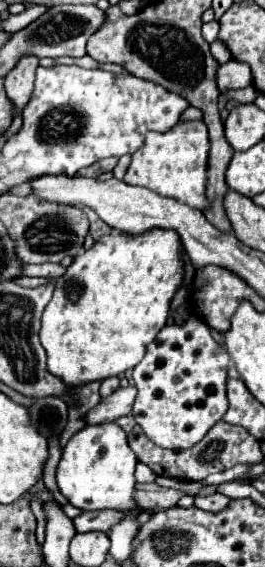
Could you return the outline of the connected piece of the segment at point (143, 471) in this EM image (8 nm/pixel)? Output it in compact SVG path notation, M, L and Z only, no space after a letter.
M137 463L137 469L135 469L135 479L137 479L137 483L151 483L151 481L155 481L155 473L153 473L147 465Z

